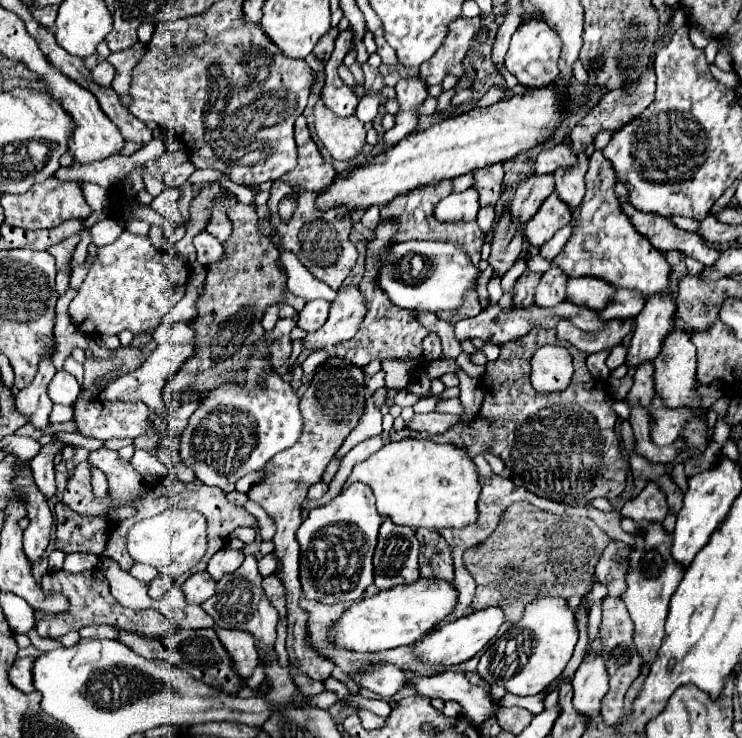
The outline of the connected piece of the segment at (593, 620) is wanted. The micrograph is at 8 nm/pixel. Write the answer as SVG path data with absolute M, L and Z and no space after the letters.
M602 601L595 602L592 605L592 608L589 613L589 626L588 626L589 643L591 643L595 639L597 633L599 632L601 620L602 620Z

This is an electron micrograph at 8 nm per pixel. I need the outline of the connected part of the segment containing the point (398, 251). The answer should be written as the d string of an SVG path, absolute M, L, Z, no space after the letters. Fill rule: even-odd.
M410 240L410 242L400 242L396 248L392 248L392 256L384 262L384 268L380 272L380 286L384 292L388 292L392 304L406 308L406 310L428 310L428 312L440 312L440 310L458 310L464 304L466 294L474 292L478 294L478 278L480 278L480 268L472 264L470 256L456 244L448 242L420 242L420 240ZM406 254L420 254L428 262L428 272L422 282L416 286L402 284L398 280L398 260L402 260Z

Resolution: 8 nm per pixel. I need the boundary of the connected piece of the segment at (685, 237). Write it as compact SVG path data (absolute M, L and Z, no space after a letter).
M626 202L622 210L630 216L634 228L642 232L652 242L652 246L656 246L662 252L680 250L682 254L700 260L706 266L712 266L720 256L718 250L710 248L696 232L680 230L668 216L664 218L660 214L636 210L630 202Z

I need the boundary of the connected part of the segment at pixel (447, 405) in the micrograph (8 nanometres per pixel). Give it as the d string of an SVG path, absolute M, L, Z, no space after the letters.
M438 398L438 404L436 404L436 412L446 412L446 414L462 414L462 404L458 398Z

